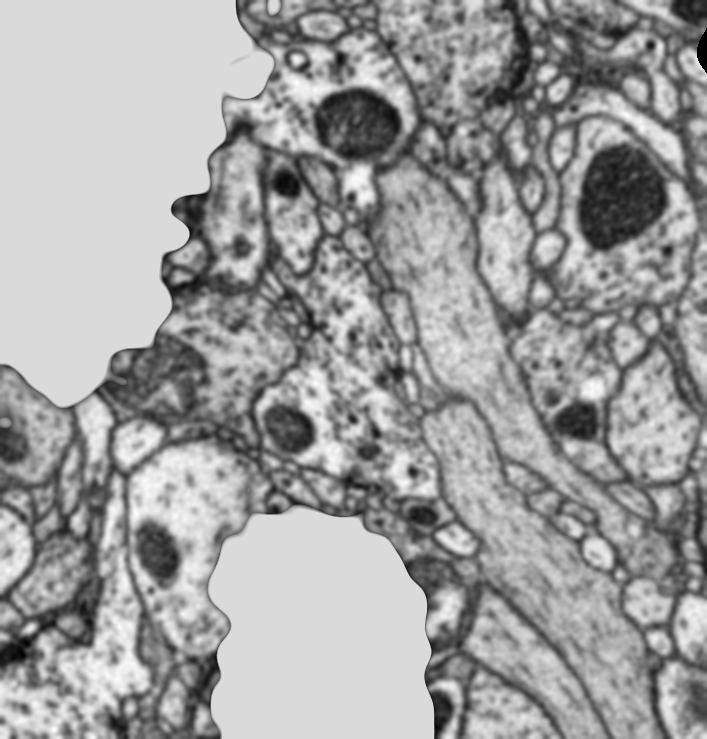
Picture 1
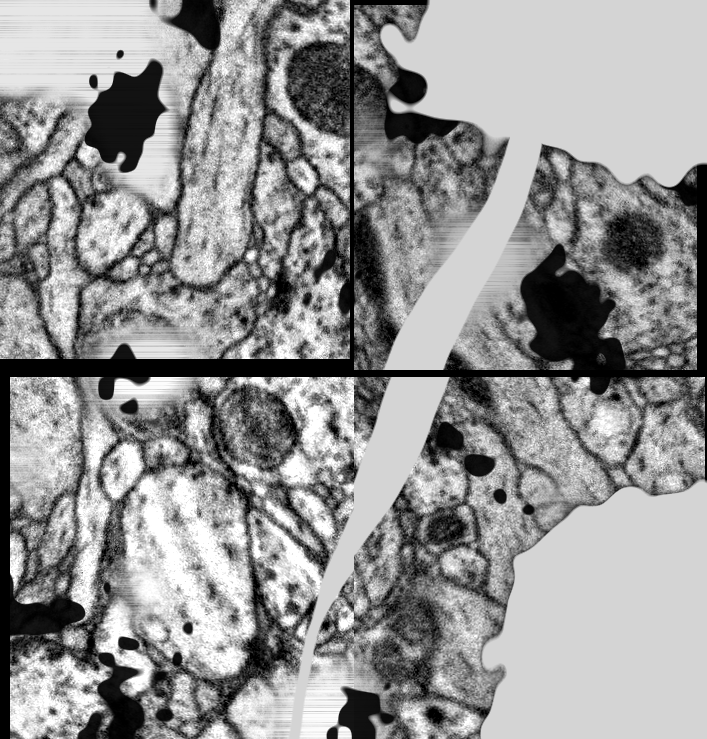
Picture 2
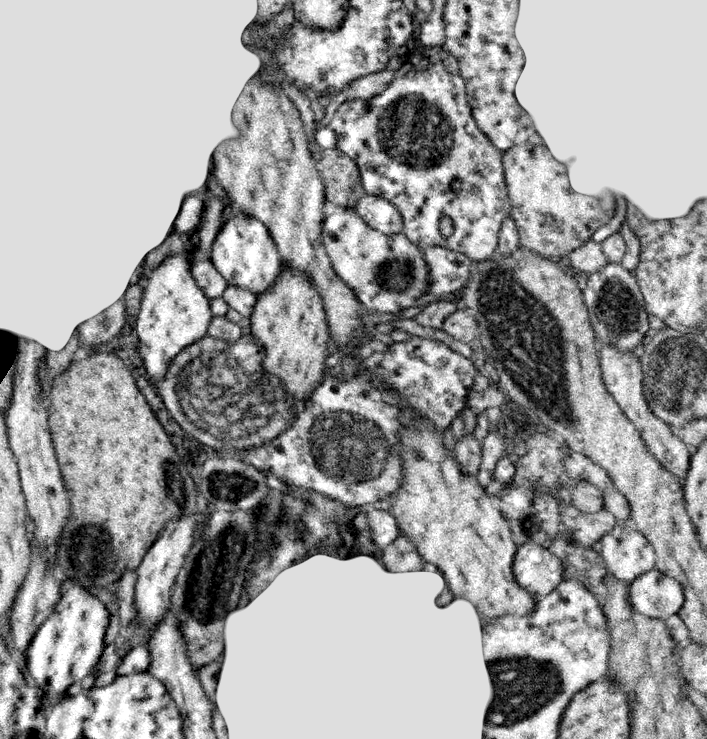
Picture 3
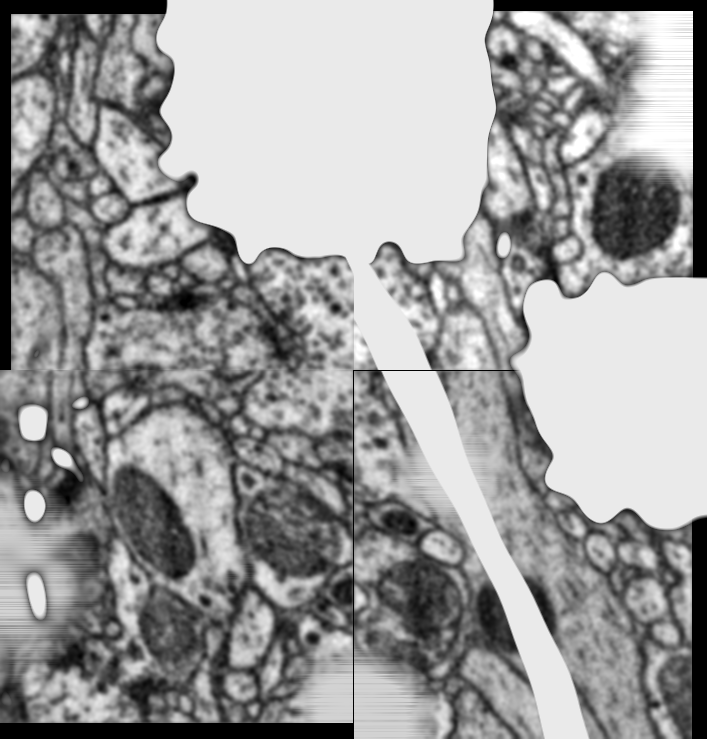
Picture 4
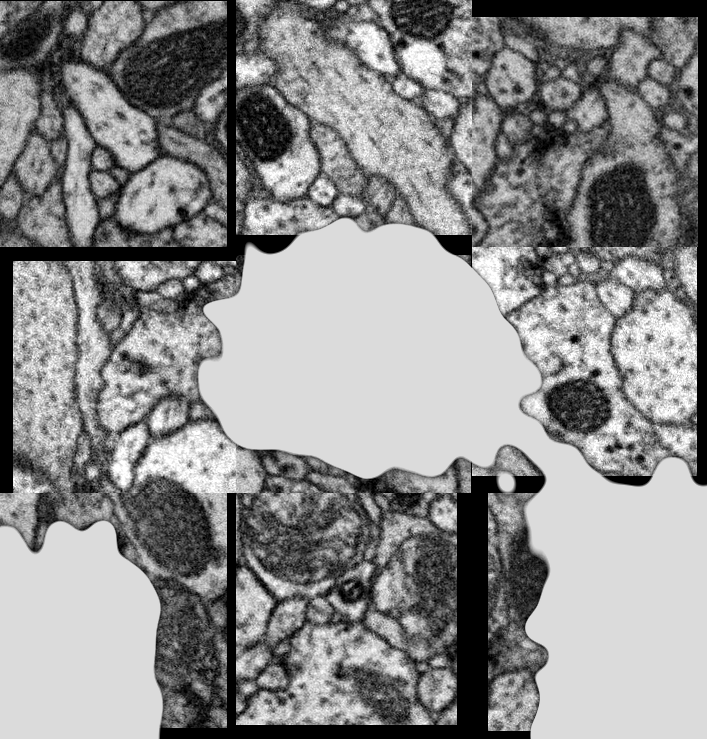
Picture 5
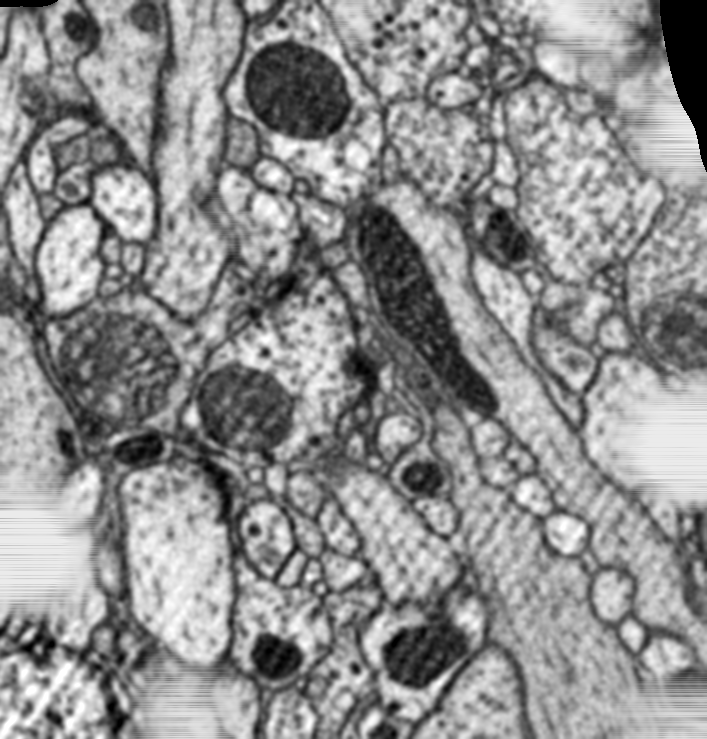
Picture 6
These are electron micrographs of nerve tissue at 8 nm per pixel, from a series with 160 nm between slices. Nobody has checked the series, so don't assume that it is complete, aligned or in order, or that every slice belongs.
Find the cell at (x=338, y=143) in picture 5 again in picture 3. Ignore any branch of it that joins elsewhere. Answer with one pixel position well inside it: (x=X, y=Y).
(x=341, y=185)

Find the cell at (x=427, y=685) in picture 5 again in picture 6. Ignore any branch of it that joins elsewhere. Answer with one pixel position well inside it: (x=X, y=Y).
(x=383, y=738)

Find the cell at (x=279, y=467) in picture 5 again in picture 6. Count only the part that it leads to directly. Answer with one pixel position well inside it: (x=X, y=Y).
(x=307, y=535)

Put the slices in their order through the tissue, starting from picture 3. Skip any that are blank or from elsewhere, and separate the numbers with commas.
3, 6, 2, 1, 4, 5

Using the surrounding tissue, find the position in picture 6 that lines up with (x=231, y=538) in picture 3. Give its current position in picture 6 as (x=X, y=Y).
(x=134, y=507)

